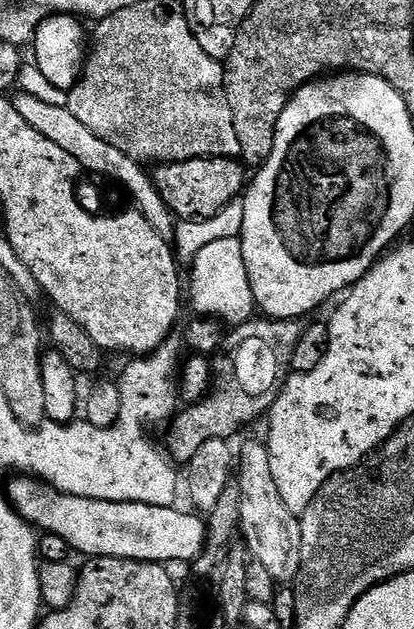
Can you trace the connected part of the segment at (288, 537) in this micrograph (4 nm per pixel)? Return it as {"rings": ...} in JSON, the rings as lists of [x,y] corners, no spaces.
{"rings":[[[262,439],[251,440],[237,452],[237,483],[241,490],[239,530],[251,560],[262,562],[273,574],[276,585],[287,586],[298,581],[301,570],[301,519],[285,506],[281,490],[273,478],[269,450]]]}

